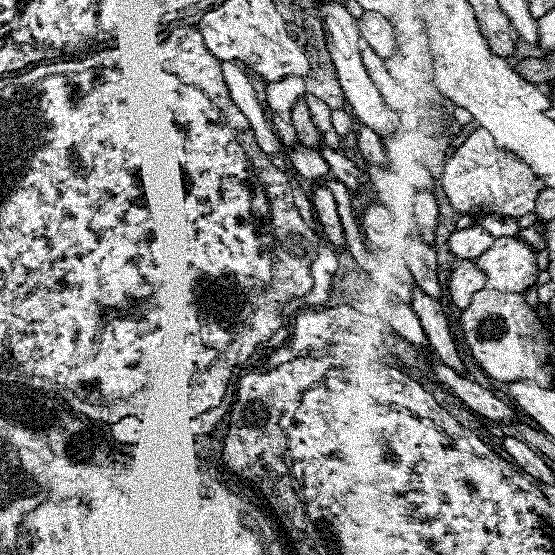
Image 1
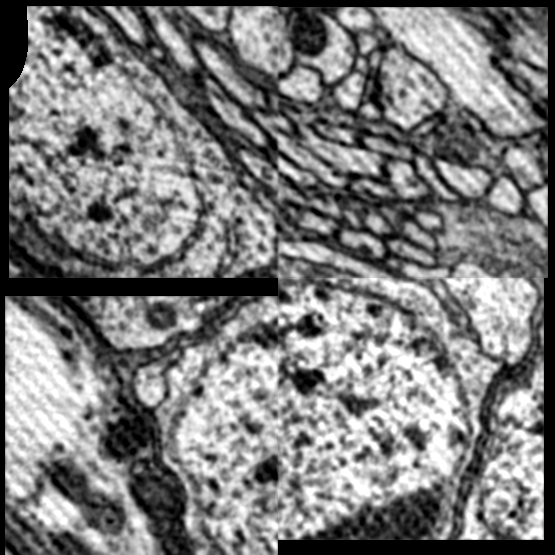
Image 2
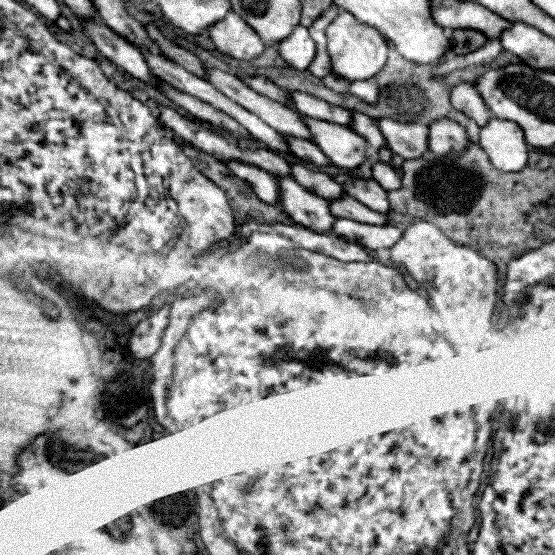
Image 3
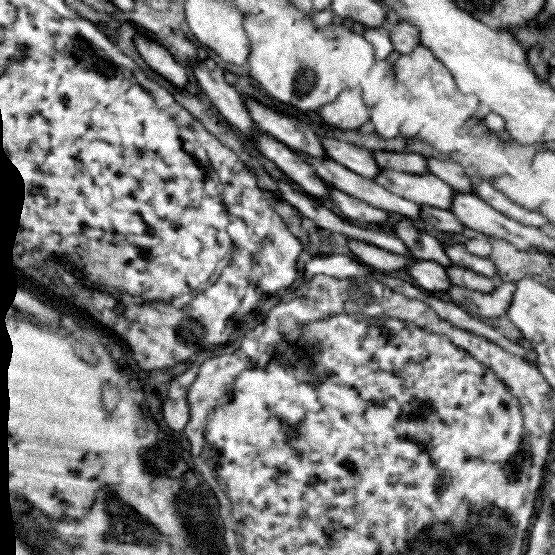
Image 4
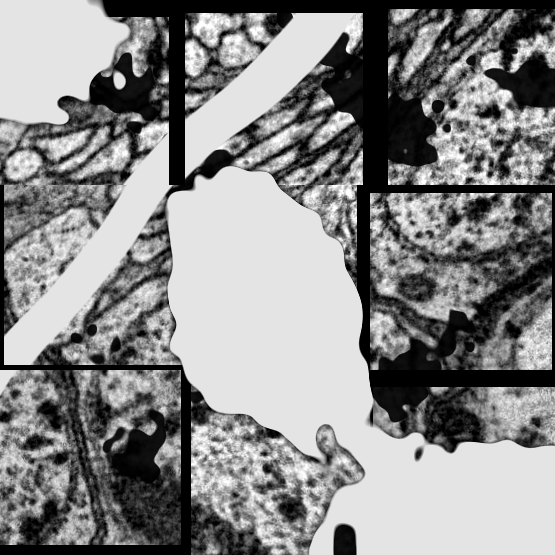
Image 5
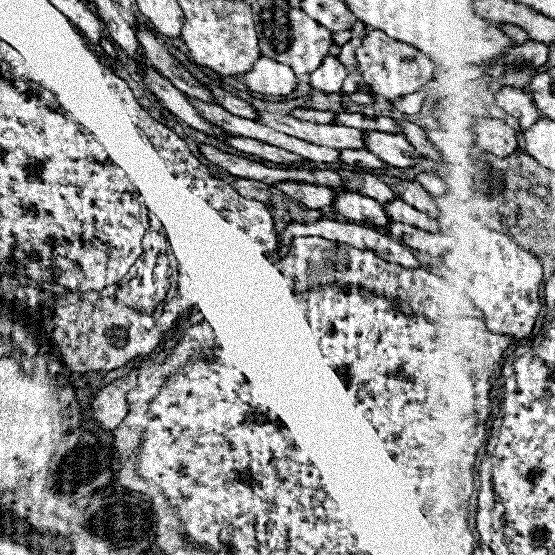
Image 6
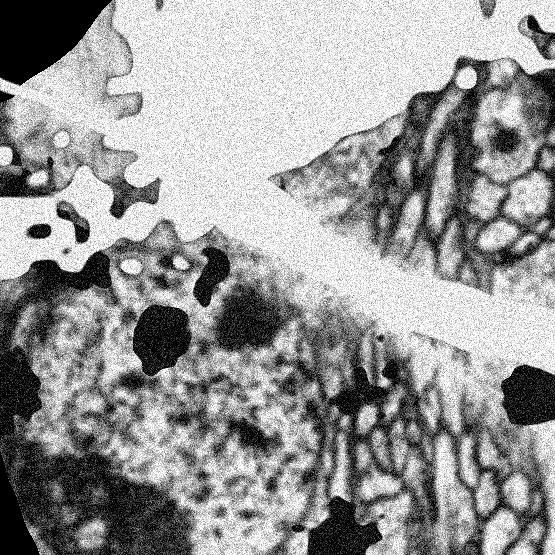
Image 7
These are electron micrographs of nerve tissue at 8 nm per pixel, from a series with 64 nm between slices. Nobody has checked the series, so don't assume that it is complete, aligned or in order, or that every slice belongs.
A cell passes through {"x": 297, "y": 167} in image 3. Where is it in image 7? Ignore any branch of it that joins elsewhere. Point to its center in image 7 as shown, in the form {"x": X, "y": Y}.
{"x": 391, "y": 404}

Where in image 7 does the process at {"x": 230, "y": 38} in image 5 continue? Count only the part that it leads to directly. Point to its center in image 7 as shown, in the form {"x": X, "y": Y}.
{"x": 485, "y": 198}

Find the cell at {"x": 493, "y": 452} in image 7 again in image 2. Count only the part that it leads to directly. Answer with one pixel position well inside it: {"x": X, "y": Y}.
{"x": 473, "y": 184}

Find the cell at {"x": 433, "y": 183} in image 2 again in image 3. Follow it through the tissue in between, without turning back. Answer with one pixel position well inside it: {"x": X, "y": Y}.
{"x": 363, "y": 125}

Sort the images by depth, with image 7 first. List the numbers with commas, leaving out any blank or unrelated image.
7, 1, 4, 5, 2, 6, 3

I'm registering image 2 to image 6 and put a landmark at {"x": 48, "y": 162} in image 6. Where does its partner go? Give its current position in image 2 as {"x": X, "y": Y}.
{"x": 105, "y": 128}

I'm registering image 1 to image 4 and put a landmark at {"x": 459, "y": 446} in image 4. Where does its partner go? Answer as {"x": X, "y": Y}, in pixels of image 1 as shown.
{"x": 107, "y": 143}

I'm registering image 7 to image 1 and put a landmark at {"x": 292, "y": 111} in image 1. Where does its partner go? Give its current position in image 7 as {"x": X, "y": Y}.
{"x": 382, "y": 454}

